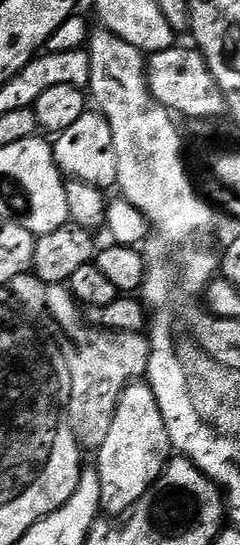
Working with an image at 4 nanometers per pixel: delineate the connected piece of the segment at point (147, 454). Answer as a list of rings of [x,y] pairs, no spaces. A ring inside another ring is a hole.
[[[142,380],[130,383],[120,396],[116,416],[112,416],[112,429],[108,431],[102,447],[96,451],[103,511],[110,516],[129,514],[165,472],[171,457],[168,428],[164,424],[164,416],[160,416],[160,404],[156,404],[152,388]]]

